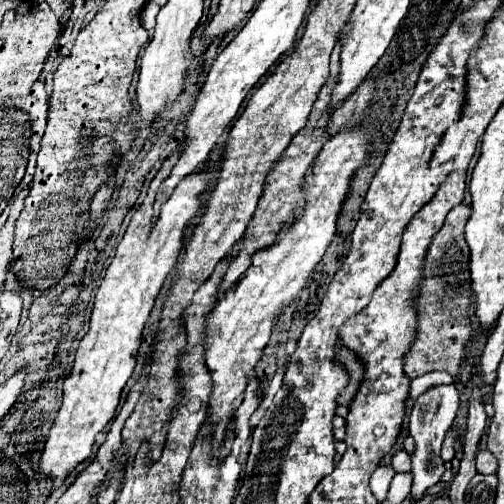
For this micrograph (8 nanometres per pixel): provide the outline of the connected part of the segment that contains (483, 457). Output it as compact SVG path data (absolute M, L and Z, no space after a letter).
M479 451L475 461L477 461L477 473L495 473L497 471L497 459L489 451Z

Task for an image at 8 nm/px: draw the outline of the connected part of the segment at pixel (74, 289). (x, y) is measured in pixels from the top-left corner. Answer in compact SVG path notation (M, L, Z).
M79 283L79 285L69 285L69 287L65 287L65 291L61 293L59 303L65 305L65 307L71 307L71 305L79 299L81 291L83 291L83 285L81 285L81 283Z

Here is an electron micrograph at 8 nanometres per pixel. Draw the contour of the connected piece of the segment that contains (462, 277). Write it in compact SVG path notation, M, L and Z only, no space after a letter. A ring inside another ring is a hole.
M459 203L449 211L443 227L431 239L429 251L423 263L423 279L415 297L417 311L417 335L413 345L405 353L405 375L415 379L429 371L447 371L457 377L461 363L467 357L467 343L471 339L471 279L469 279L469 247L463 235L465 223L471 215L471 207Z

